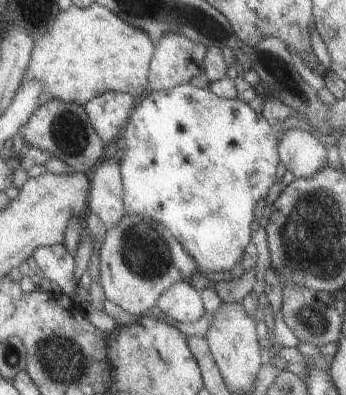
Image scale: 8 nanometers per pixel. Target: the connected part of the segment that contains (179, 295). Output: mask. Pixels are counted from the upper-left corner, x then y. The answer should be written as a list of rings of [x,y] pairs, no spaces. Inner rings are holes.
[[[185,281],[174,282],[158,298],[155,306],[168,318],[181,323],[195,323],[205,315],[199,292]]]

